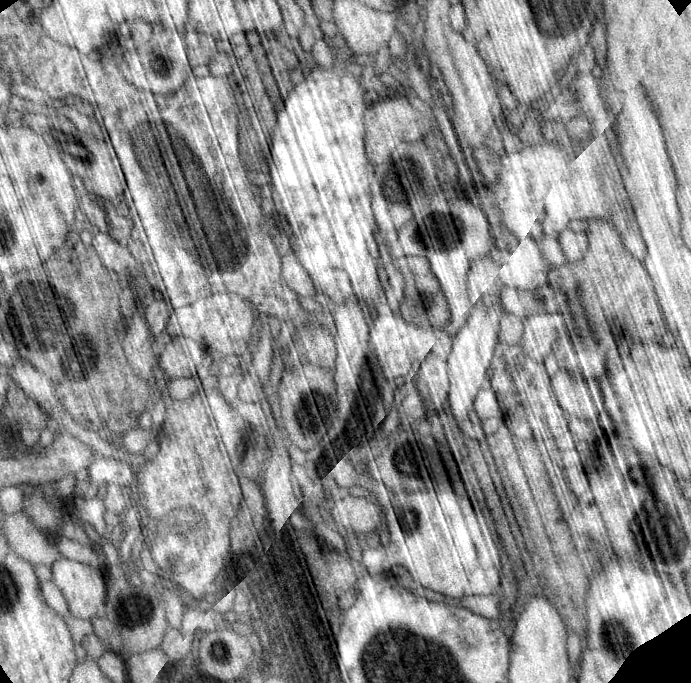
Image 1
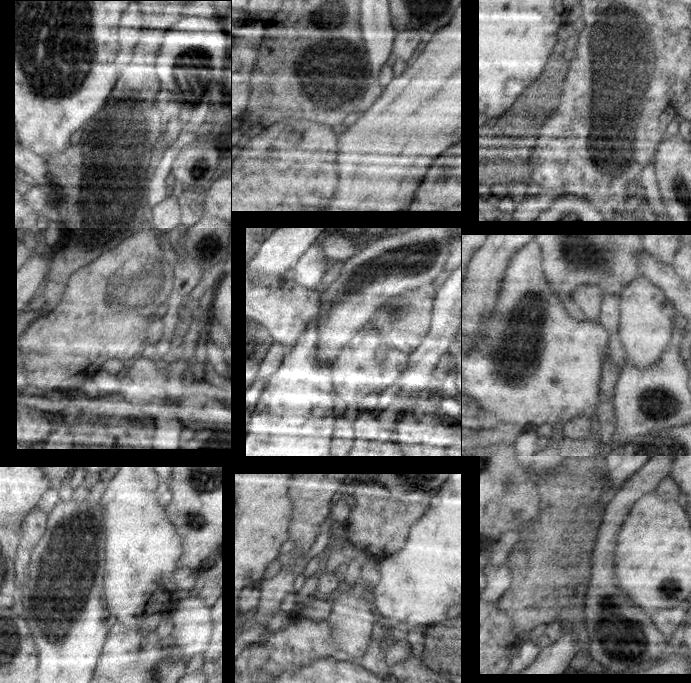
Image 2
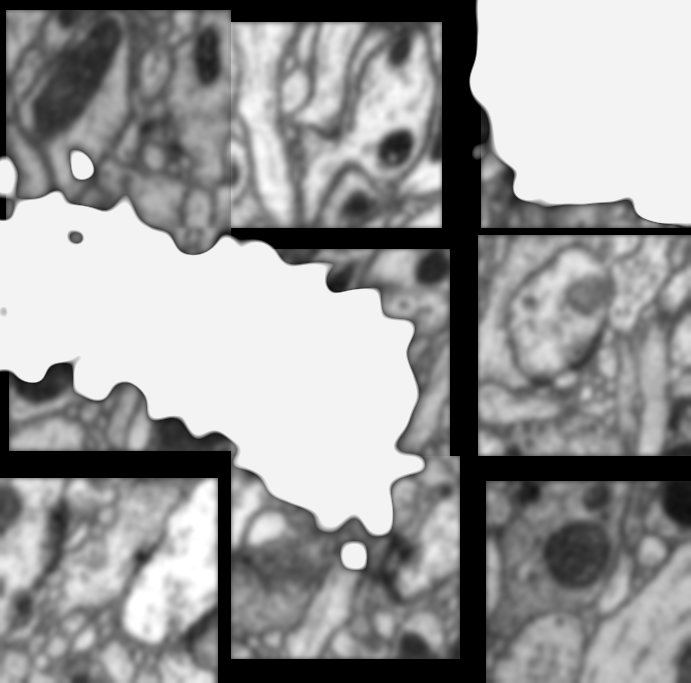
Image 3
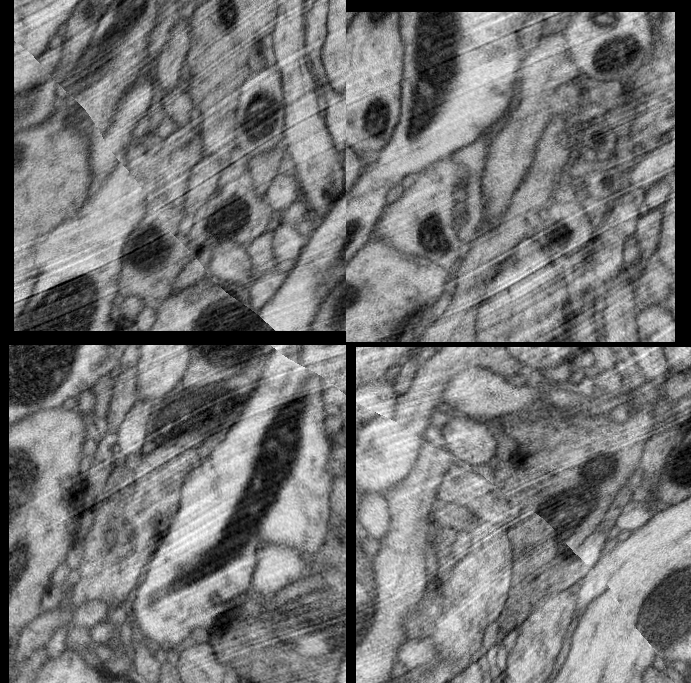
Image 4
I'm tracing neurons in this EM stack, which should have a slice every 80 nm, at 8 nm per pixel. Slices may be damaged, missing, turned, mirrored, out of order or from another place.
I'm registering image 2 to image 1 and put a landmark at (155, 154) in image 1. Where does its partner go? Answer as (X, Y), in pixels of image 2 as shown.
(624, 142)

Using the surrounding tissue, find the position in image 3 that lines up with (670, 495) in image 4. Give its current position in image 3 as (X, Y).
(679, 530)

